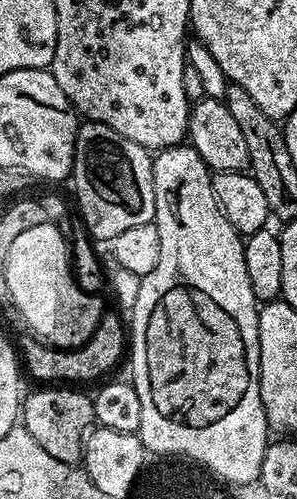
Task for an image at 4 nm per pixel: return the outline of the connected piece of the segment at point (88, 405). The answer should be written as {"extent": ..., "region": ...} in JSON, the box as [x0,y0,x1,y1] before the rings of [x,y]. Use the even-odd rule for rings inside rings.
{"extent":[20,388,95,467],"region":[[[34,388],[30,395],[25,395],[20,406],[20,422],[26,427],[32,440],[48,452],[48,456],[56,456],[64,464],[77,467],[82,460],[82,446],[86,435],[95,425],[94,399],[89,393],[81,394],[78,388]]]}

